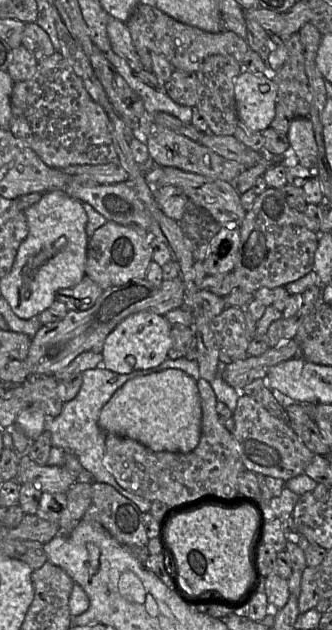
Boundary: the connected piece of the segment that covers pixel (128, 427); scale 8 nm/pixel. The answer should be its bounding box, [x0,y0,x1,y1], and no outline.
[98,369,202,453]

